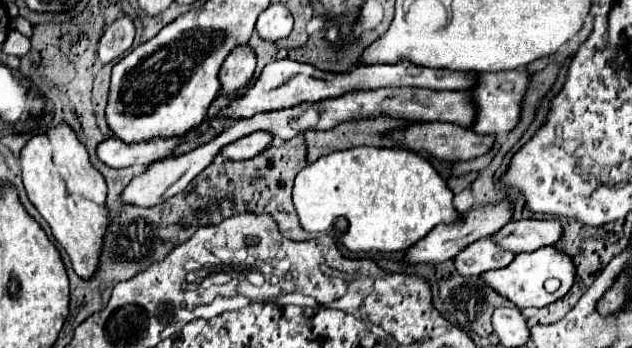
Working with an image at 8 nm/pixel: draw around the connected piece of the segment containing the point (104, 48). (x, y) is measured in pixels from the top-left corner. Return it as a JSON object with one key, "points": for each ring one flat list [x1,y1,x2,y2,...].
{"points":[[128,16,118,18,116,22,112,22,106,32,100,38,100,46,98,46,98,62,100,64,108,64,112,60,116,60,118,56,122,56,134,40,134,24]]}

